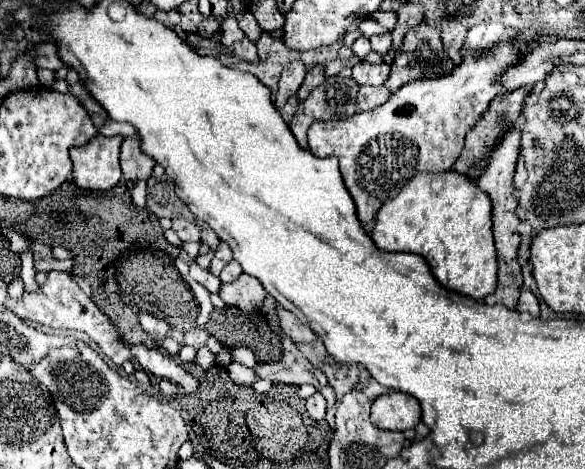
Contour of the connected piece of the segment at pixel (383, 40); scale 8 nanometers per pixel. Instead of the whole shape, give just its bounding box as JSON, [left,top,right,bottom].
[369,34,392,54]

